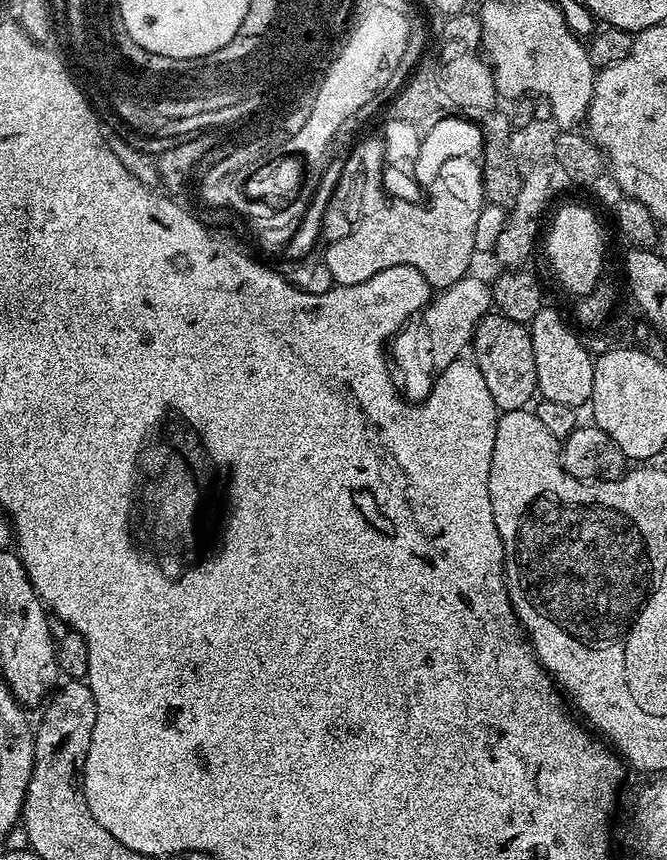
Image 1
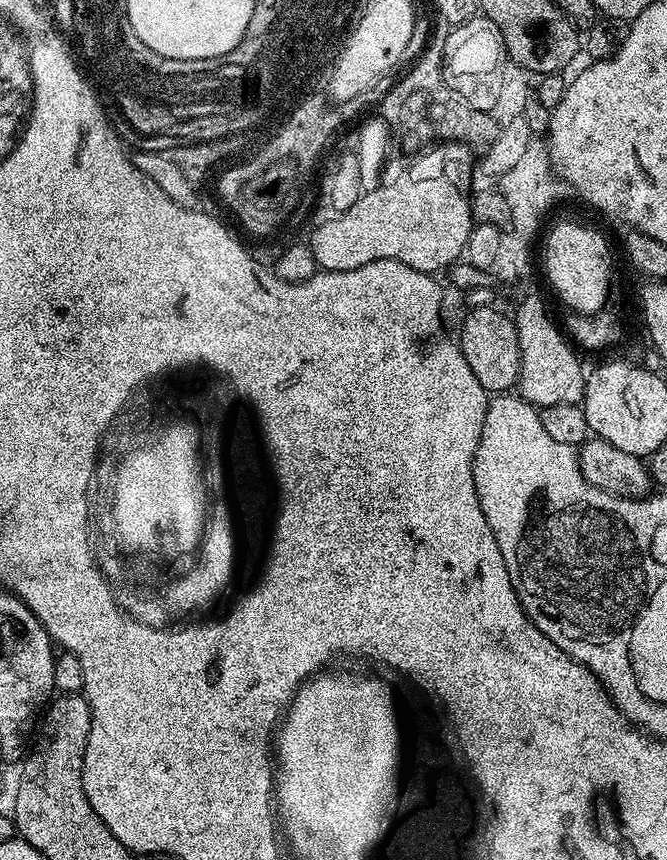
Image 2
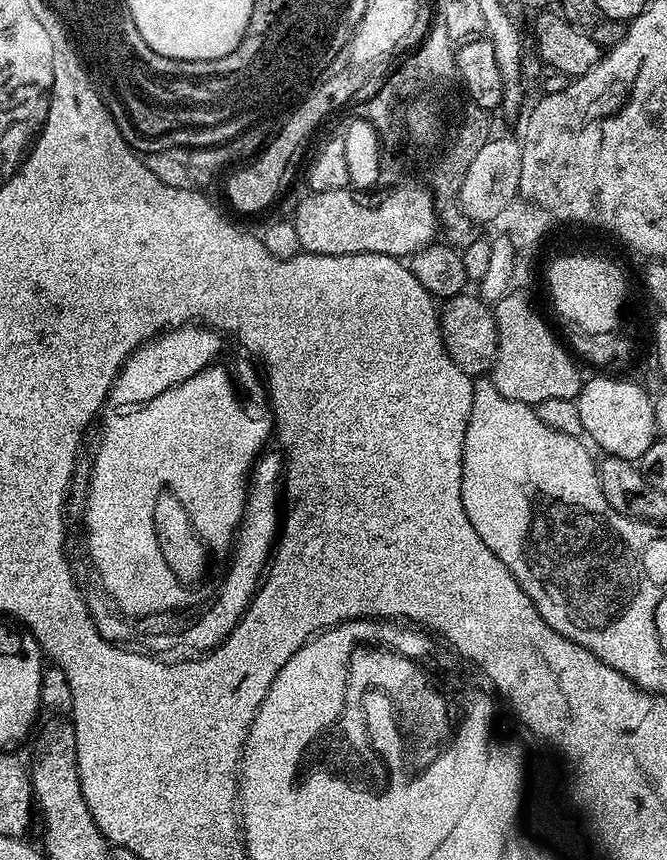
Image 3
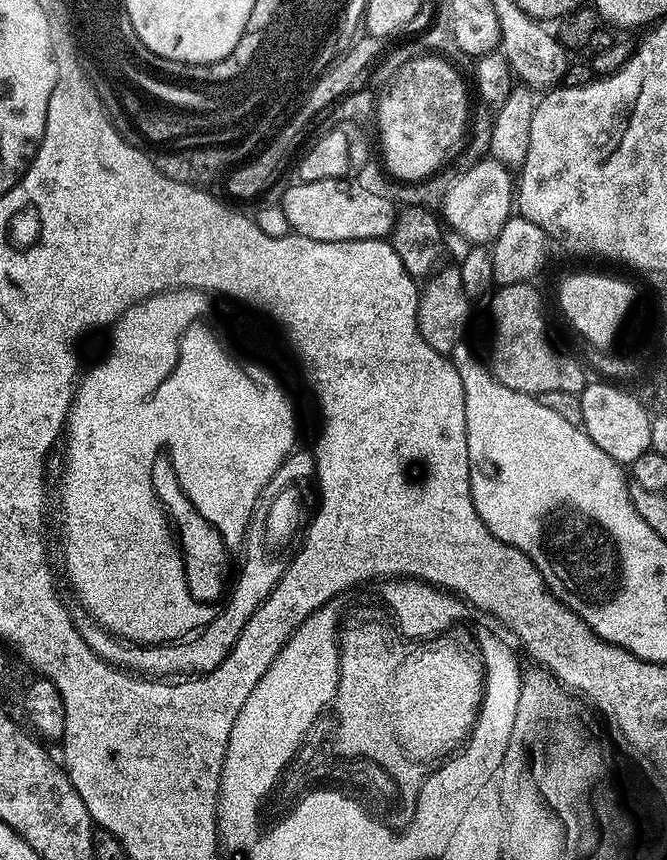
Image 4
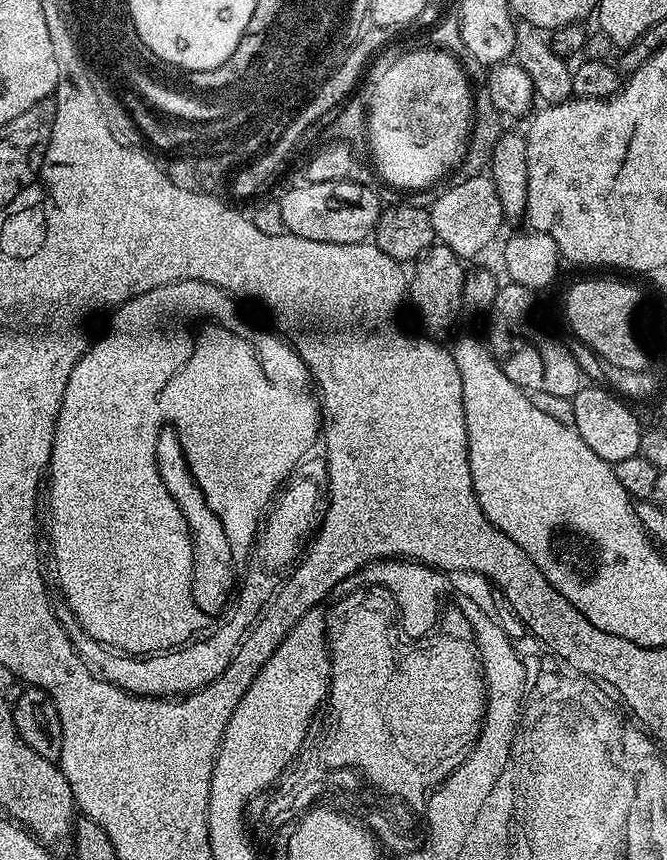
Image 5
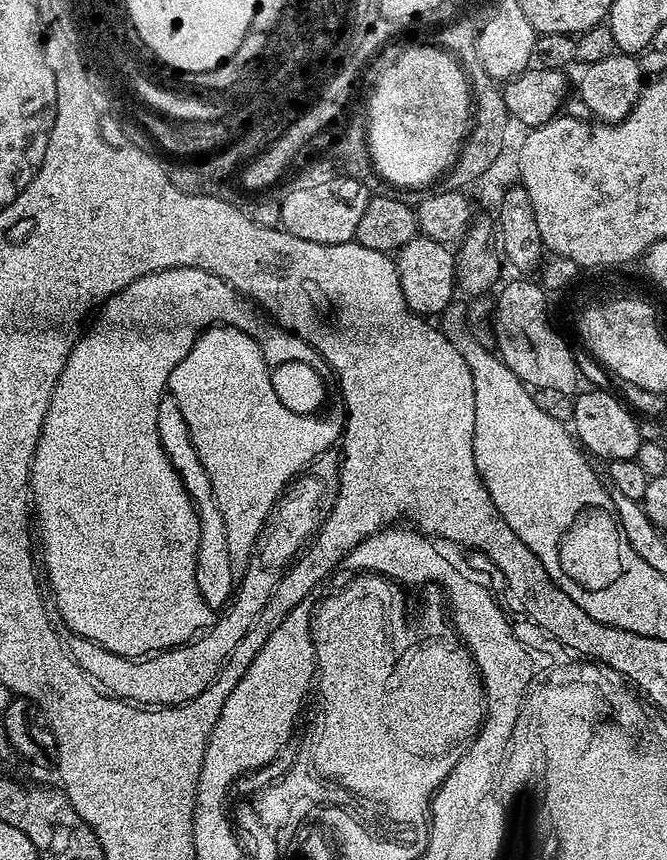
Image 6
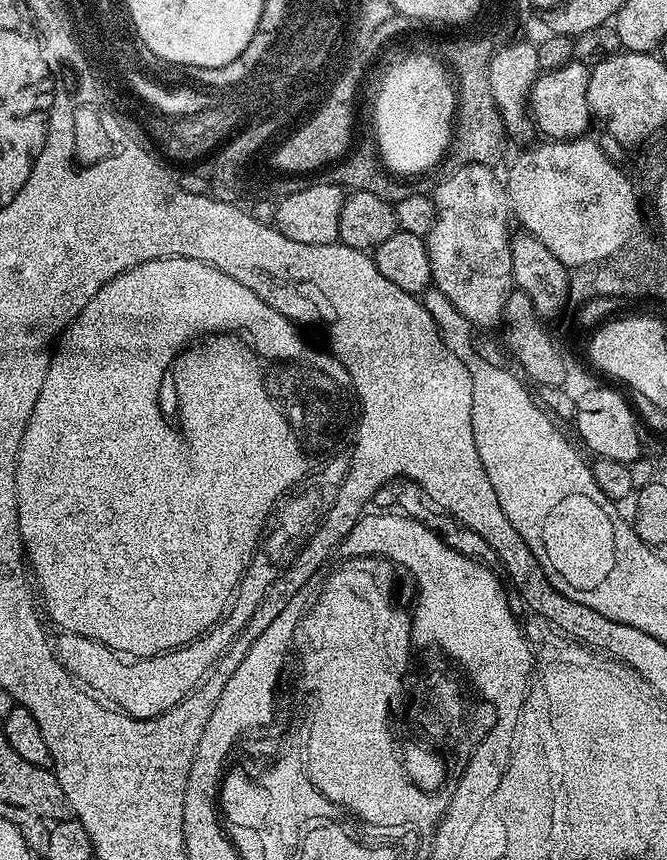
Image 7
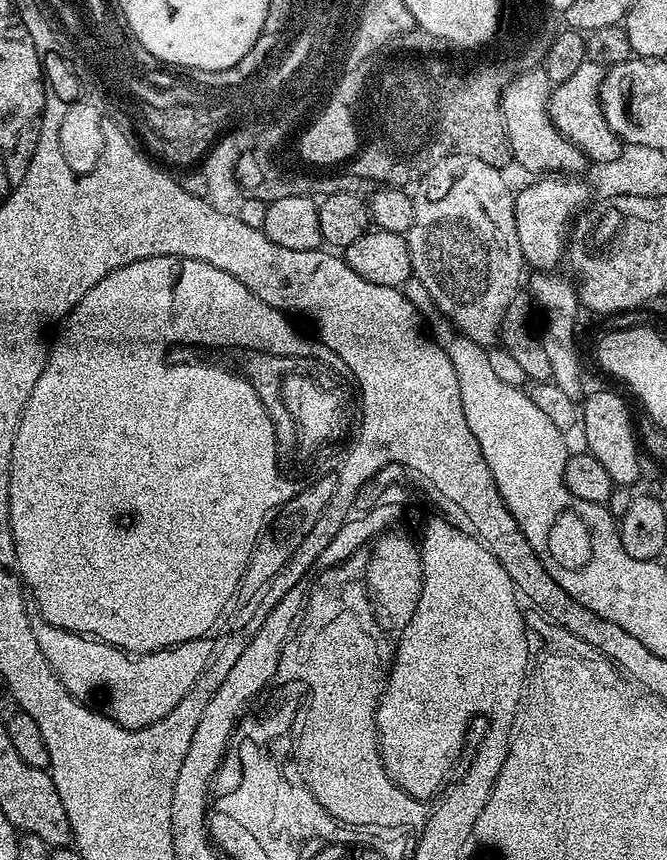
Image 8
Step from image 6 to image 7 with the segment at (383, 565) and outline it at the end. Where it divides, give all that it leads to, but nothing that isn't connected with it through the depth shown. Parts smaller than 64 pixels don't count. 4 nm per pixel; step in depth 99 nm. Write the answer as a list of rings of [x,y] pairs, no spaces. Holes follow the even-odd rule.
[[[372,510],[367,514],[361,515],[359,522],[354,526],[354,530],[350,530],[350,534],[346,534],[346,538],[342,538],[340,547],[338,549],[339,555],[344,560],[358,559],[363,556],[380,556],[386,560],[395,562],[397,565],[404,564],[404,568],[410,575],[416,579],[416,584],[420,587],[420,593],[416,596],[416,609],[411,609],[410,615],[412,619],[412,643],[413,645],[428,648],[432,643],[444,644],[444,652],[452,660],[457,660],[458,663],[464,667],[466,675],[472,679],[472,684],[481,692],[481,697],[485,701],[498,694],[498,686],[494,682],[494,674],[492,674],[492,656],[520,656],[522,658],[522,640],[520,633],[516,631],[516,625],[512,622],[512,617],[508,615],[508,608],[505,608],[504,598],[500,595],[500,589],[496,587],[496,581],[488,572],[484,572],[483,568],[478,568],[475,564],[470,564],[467,560],[460,559],[455,552],[450,551],[450,545],[443,539],[439,532],[429,528],[427,524],[422,521],[415,520],[413,517],[403,515],[396,510]]]

